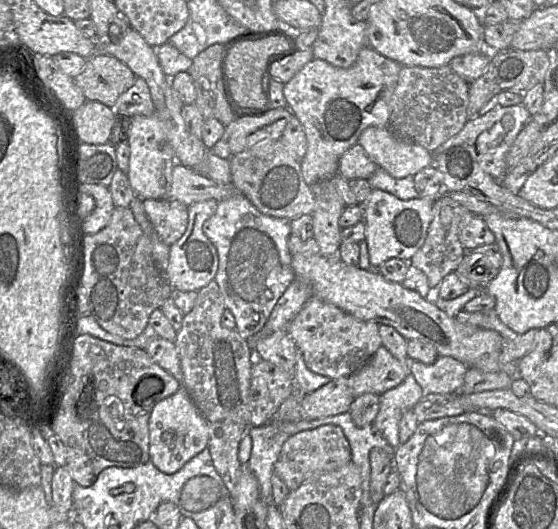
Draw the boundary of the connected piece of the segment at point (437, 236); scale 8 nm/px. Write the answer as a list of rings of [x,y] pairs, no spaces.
[[[448,195],[438,197],[432,206],[432,220],[422,247],[409,260],[410,266],[420,269],[428,279],[431,289],[436,289],[444,277],[453,273],[461,263],[467,250],[462,246],[459,233],[461,227],[474,214]]]

